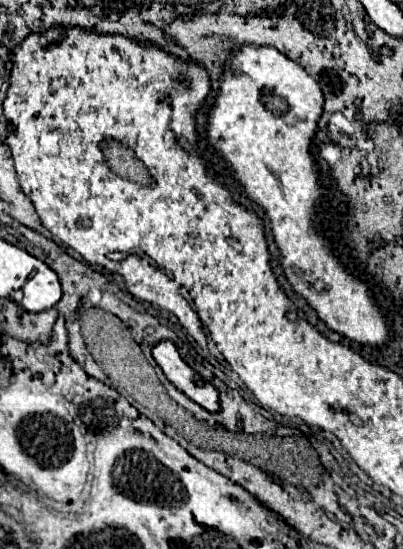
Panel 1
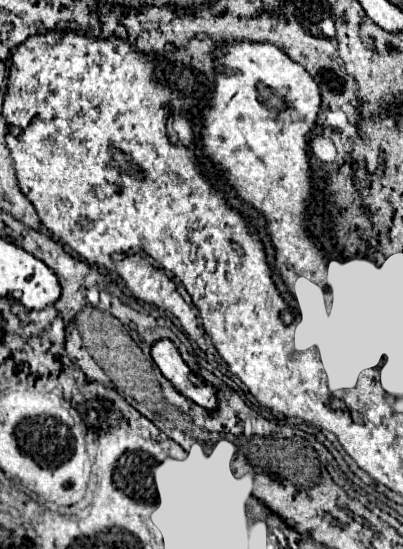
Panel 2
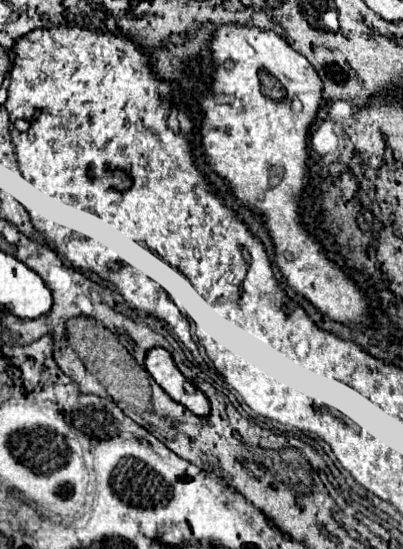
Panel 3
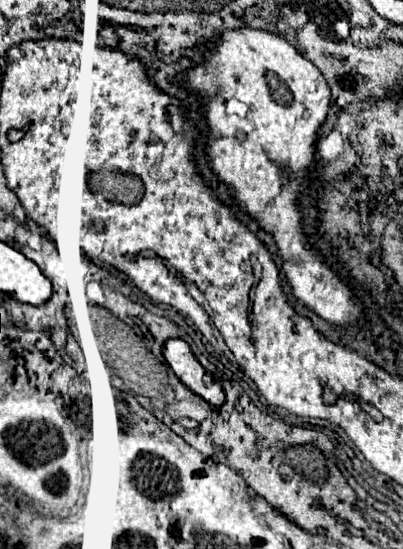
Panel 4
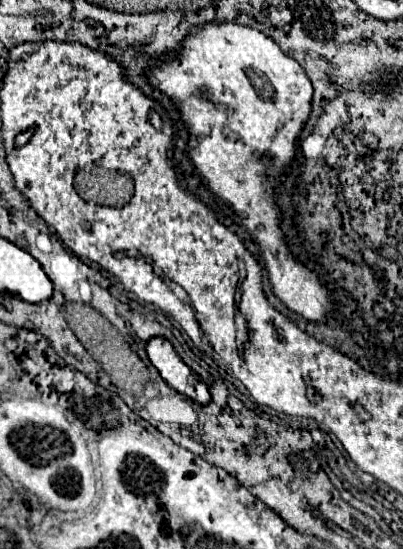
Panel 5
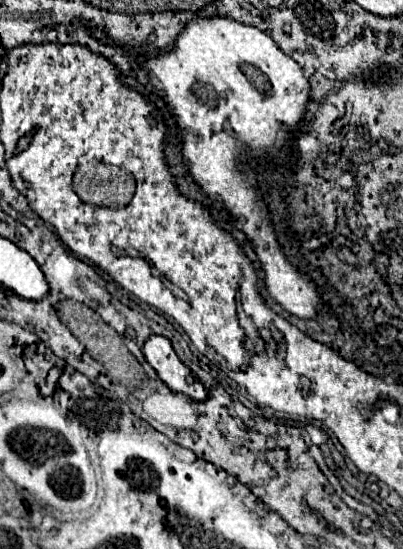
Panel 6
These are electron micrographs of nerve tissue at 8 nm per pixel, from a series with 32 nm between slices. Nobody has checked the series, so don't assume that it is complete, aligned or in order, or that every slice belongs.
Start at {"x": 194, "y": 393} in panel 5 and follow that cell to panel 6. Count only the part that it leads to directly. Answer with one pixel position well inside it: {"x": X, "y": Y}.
{"x": 158, "y": 350}

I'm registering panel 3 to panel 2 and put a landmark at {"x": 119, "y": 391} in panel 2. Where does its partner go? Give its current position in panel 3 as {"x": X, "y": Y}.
{"x": 114, "y": 400}

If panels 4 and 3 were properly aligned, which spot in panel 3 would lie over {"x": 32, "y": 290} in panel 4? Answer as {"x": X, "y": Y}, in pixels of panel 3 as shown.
{"x": 29, "y": 302}

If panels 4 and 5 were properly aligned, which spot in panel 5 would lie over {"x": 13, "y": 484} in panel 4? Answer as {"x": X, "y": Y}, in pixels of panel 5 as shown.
{"x": 23, "y": 484}

